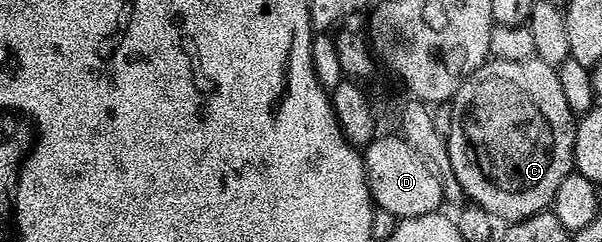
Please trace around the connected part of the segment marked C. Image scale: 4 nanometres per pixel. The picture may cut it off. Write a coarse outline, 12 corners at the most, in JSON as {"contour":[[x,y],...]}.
{"contour":[[488,60],[450,99],[464,195],[504,223],[575,165],[558,69]]}

